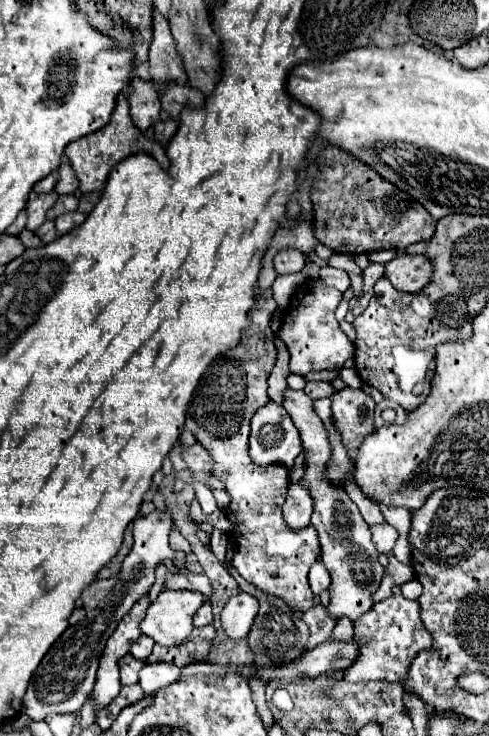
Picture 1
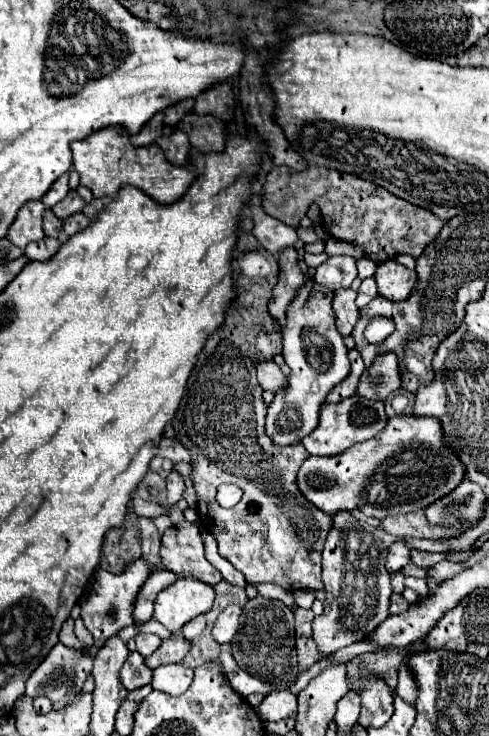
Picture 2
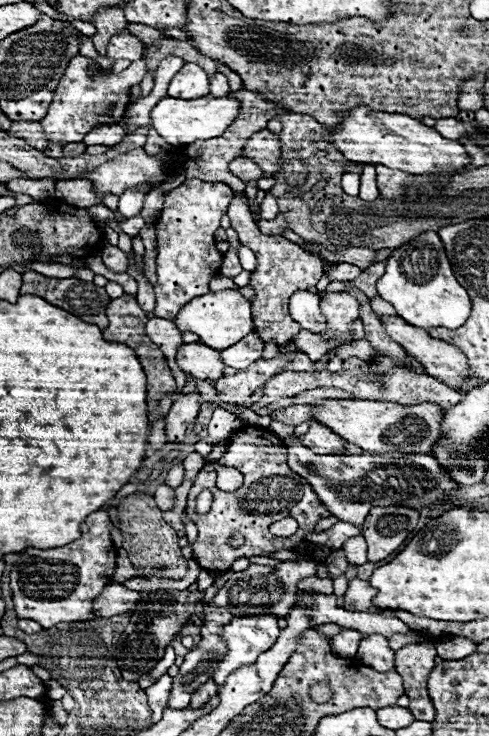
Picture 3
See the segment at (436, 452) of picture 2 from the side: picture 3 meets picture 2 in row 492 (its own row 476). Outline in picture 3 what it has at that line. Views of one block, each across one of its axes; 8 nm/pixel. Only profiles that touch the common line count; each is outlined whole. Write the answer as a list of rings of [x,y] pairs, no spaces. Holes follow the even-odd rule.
[[[288,436],[288,466],[306,478],[320,496],[330,514],[340,520],[362,524],[374,506],[408,506],[424,508],[446,500],[458,484],[428,454],[314,454],[300,444],[300,438]]]

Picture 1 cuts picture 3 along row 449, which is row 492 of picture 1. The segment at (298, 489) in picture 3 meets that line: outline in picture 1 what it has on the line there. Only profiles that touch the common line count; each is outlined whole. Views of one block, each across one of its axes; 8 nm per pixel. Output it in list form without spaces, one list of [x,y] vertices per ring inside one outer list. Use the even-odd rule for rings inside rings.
[[[256,290],[250,326],[242,334],[238,348],[214,360],[200,378],[200,384],[188,406],[186,430],[190,430],[196,440],[214,456],[212,474],[226,484],[226,492],[230,494],[228,510],[234,516],[228,518],[236,522],[236,530],[230,538],[238,544],[232,564],[236,564],[238,574],[262,588],[262,592],[270,592],[286,600],[288,606],[306,612],[314,604],[308,584],[308,570],[312,562],[320,558],[318,534],[312,526],[306,530],[290,530],[282,520],[282,504],[290,486],[288,470],[282,470],[282,466],[254,466],[248,456],[250,418],[260,406],[270,402],[266,390],[268,376],[276,362],[276,352],[268,350],[266,342],[270,342],[268,326],[274,310],[276,306],[270,290],[266,294]]]

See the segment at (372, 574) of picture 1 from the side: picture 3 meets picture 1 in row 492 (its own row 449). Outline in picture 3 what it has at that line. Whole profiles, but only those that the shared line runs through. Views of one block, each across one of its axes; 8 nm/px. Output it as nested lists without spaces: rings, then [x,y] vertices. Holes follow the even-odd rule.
[[[310,422],[308,434],[304,434],[302,444],[320,454],[346,454],[346,440],[334,434],[330,428],[320,426],[318,422]]]

